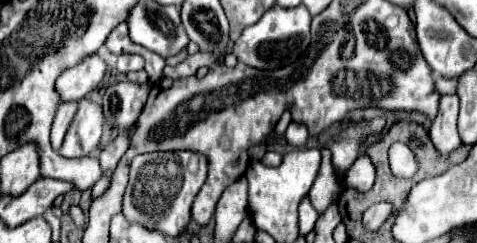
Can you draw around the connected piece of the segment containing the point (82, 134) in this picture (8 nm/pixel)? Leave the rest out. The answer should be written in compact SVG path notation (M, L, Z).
M88 98L80 100L78 112L66 132L64 144L58 150L64 158L80 158L98 150L100 136L104 130L102 108L92 104Z

